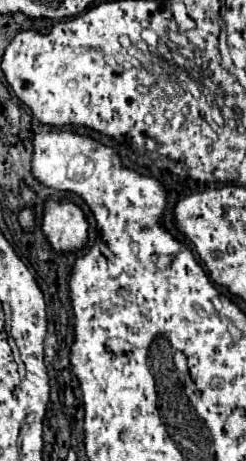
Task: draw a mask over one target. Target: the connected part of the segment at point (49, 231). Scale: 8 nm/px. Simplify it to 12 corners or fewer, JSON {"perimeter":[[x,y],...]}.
{"perimeter":[[45,201],[43,233],[55,251],[87,243],[71,201]]}

